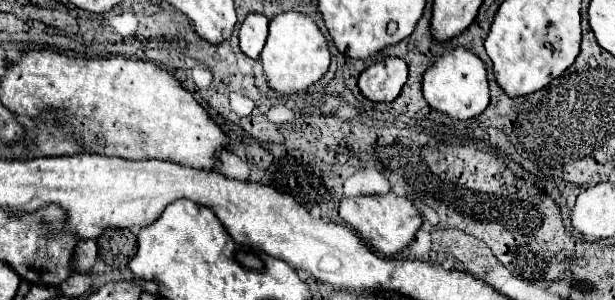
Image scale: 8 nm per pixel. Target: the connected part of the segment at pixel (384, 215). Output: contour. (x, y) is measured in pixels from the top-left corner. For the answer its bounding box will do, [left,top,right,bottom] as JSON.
[340,192,422,256]

